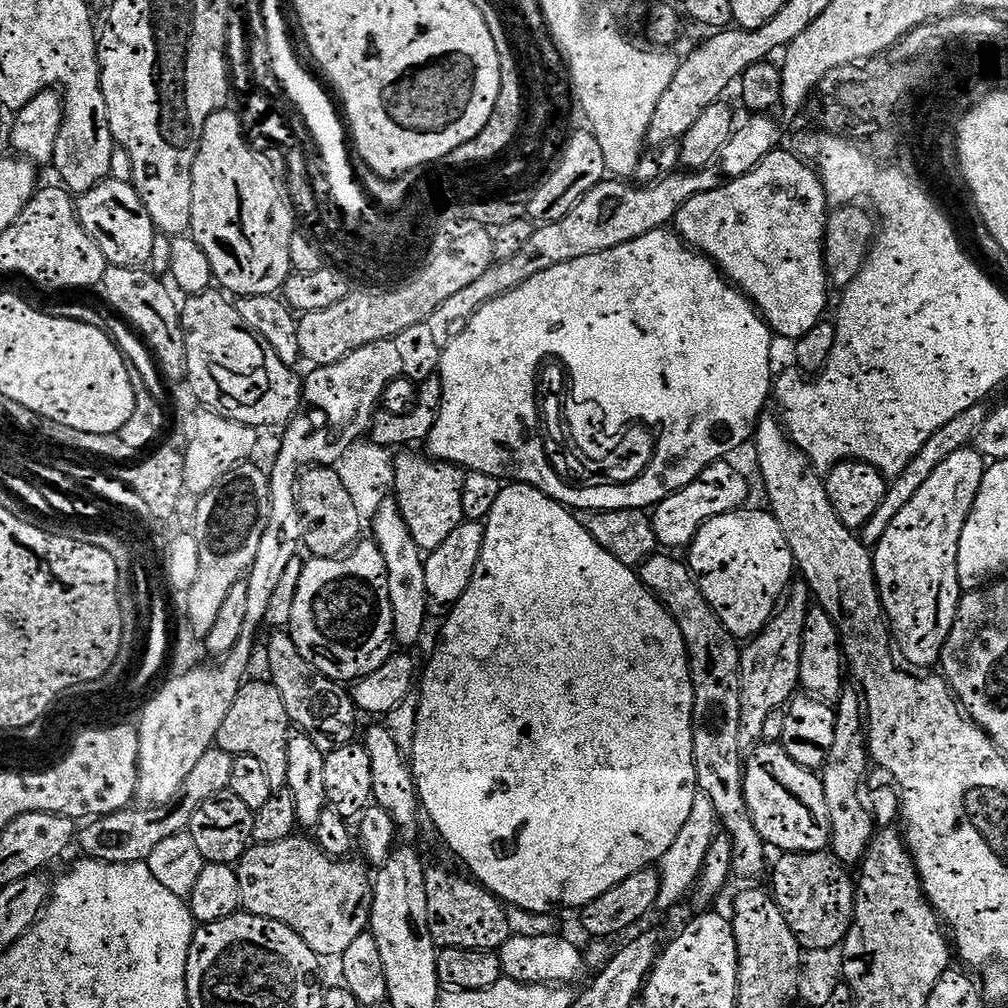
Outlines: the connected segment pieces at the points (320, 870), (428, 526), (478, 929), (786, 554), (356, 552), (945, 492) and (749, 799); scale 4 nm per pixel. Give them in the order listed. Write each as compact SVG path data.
M297 834L282 842L269 844L253 843L246 850L239 864L235 865L238 886L240 887L240 902L243 911L251 916L270 918L274 922L282 922L310 946L321 958L327 956L343 957L344 951L354 943L369 927L372 919L373 877L368 876L369 869L363 863L351 864L351 859L334 860L327 856L316 843L315 839Z
M406 450L394 458L393 493L415 544L423 553L429 554L442 546L450 534L465 521L462 489L467 473L454 464L412 452L415 451Z
M429 867L425 871L426 910L432 940L437 949L477 948L479 952L498 950L514 932L507 914L504 913L505 905L483 884L464 876L447 872L444 868Z
M748 511L727 512L699 525L686 552L686 563L706 602L728 633L737 638L754 637L767 626L793 583L792 572L794 576L797 571L790 542L771 511Z
M361 539L355 548L337 559L317 560L312 558L305 563L304 569L302 570L302 576L298 583L297 594L294 599L294 610L290 625L290 633L294 642L297 643L298 650L301 651L303 658L306 658L306 661L313 664L313 666L315 666L315 668L322 674L326 674L332 680L338 680L341 682L347 681L346 678L348 675L352 675L352 678L359 678L374 674L374 670L378 670L378 666L382 666L391 656L394 655L394 644L390 639L394 637L394 614L392 613L392 599L390 598L390 586L388 585L388 566L386 564L386 558L375 539Z
M969 446L947 457L927 479L918 494L910 499L898 516L890 523L886 534L874 547L872 565L876 571L876 585L880 591L880 601L884 604L884 615L888 618L895 643L899 651L904 651L903 659L920 670L928 670L940 659L940 651L950 638L950 630L960 609L962 589L958 578L958 546L966 518L978 498L986 467L985 457Z
M779 742L761 743L749 753L745 763L743 792L752 824L758 830L769 849L777 848L777 853L785 852L823 852L832 842L832 823L830 810L826 806L824 781L813 769L798 766L784 745Z

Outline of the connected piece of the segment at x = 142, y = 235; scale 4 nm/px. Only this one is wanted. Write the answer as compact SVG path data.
M105 180L76 200L76 212L84 232L98 242L98 250L102 250L111 267L144 268L150 264L157 231L132 183Z

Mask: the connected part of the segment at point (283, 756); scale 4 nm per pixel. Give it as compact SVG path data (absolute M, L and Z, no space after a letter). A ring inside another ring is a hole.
M267 679L256 680L253 684L245 682L240 685L234 706L230 706L230 714L226 714L218 730L215 747L235 757L258 758L258 762L266 766L266 774L270 774L270 786L275 790L285 787L288 782L286 768L289 735L290 721L286 714L286 702L282 702L282 694L278 694L276 687Z

